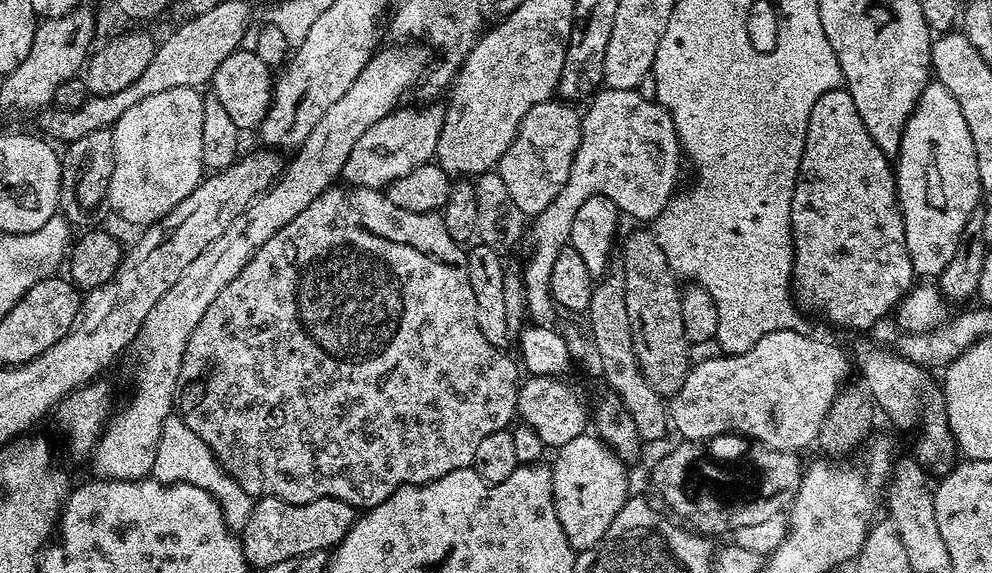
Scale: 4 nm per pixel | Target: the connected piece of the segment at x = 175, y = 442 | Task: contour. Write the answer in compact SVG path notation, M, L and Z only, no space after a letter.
M179 415L168 416L162 426L162 438L158 438L158 454L154 454L151 479L160 484L189 484L211 492L226 518L226 526L237 534L243 532L252 513L254 497L238 486L236 479L220 465L210 446L206 446L206 442L202 442L202 438L198 438L198 434L194 434L194 430L190 430Z

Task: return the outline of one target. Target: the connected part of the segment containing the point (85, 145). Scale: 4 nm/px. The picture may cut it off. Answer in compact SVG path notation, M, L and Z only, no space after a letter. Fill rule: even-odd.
M107 128L94 130L82 138L71 141L62 152L60 162L60 206L69 225L80 230L91 230L103 225L110 216L108 191L110 178L114 174L114 146L112 133ZM77 224L77 225L76 225Z

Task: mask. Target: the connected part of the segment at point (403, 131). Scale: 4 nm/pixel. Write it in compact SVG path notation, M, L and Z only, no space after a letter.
M432 104L429 108L407 108L401 106L386 118L374 122L350 150L346 166L340 175L348 186L359 186L364 190L384 190L398 178L406 178L410 170L429 163L435 157L438 138L444 125L444 108Z

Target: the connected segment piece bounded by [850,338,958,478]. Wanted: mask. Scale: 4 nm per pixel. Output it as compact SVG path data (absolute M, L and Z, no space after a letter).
M856 338L850 347L850 356L854 368L864 375L863 387L872 404L882 413L885 412L900 428L908 428L916 419L920 419L920 433L916 436L914 458L925 473L939 478L947 476L958 463L956 440L946 418L943 391L932 381L933 373L927 368L911 364L903 356L887 352L884 348L875 348L868 338Z

